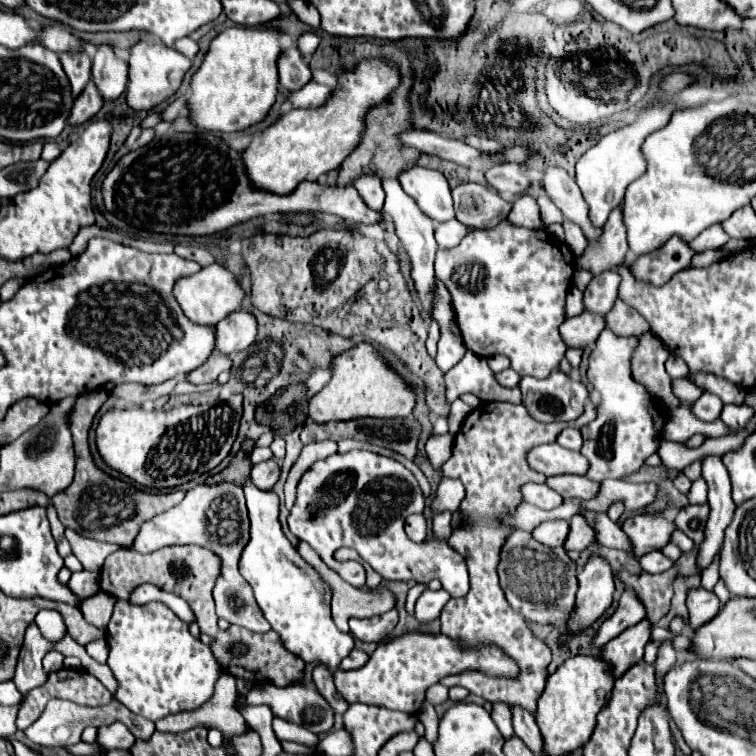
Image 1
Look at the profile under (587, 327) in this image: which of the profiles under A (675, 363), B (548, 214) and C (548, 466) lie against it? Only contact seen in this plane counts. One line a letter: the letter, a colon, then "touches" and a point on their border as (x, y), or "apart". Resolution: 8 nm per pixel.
A: apart
B: apart
C: apart

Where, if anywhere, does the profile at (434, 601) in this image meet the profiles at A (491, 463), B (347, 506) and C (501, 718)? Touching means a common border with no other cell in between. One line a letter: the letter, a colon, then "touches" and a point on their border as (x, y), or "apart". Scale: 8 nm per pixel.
A: touches (443, 607)
B: touches (447, 591)
C: apart

